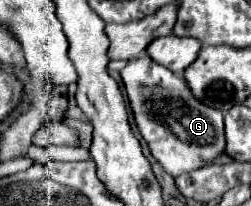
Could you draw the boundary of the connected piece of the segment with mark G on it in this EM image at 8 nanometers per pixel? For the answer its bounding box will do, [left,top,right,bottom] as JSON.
[120,54,224,176]

